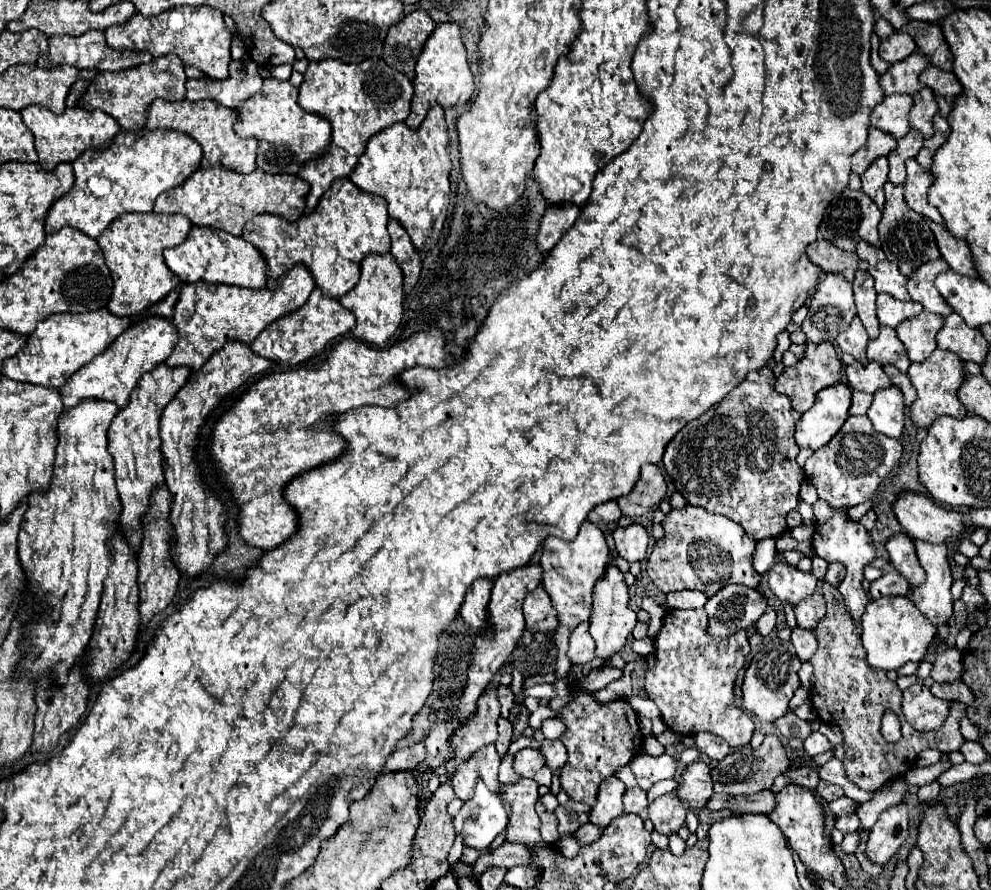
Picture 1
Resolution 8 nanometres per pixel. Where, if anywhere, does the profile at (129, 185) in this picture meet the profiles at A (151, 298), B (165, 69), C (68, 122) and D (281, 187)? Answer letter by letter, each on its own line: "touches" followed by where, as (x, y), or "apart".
A: touches (118, 217)
B: touches (131, 130)
C: touches (96, 147)
D: touches (172, 188)

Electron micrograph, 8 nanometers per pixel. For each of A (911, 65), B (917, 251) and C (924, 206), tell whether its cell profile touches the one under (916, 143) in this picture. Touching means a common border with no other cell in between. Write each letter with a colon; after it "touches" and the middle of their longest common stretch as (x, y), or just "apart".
A: apart
B: touches (894, 183)
C: touches (905, 168)

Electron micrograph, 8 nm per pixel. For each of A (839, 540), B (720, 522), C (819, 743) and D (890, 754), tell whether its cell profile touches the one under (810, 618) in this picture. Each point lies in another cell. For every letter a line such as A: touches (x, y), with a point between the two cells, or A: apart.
A: apart
B: apart
C: apart
D: touches (825, 607)

